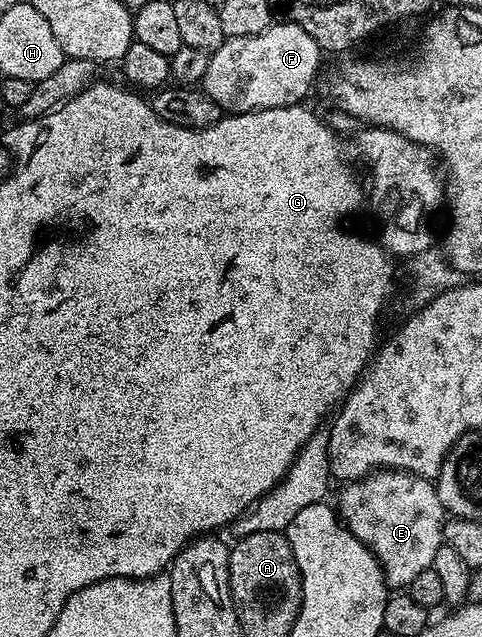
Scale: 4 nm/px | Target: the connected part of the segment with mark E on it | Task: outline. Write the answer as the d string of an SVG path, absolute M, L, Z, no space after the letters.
M376 470L362 480L352 480L344 483L339 492L337 511L344 526L355 537L370 548L371 553L383 568L383 579L395 590L406 589L425 570L431 566L433 558L437 558L437 550L443 542L443 521L445 513L435 484L414 476L412 472L397 472L394 470Z

